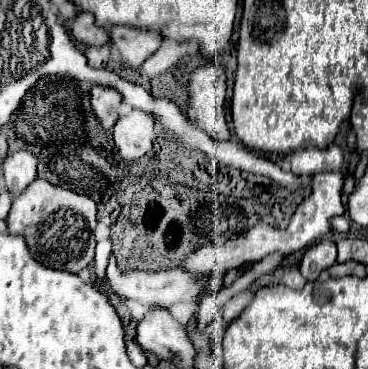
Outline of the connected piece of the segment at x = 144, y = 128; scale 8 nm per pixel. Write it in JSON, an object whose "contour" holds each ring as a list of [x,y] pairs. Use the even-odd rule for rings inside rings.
{"contour":[[[131,110],[113,126],[113,140],[125,160],[137,160],[145,156],[153,148],[155,138],[155,120],[141,110]]]}

